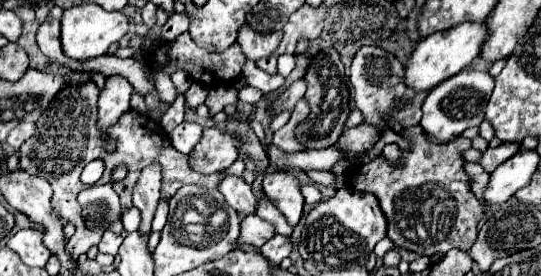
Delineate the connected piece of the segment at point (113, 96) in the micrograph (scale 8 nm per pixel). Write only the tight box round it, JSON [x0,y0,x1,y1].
[96,75,132,137]

